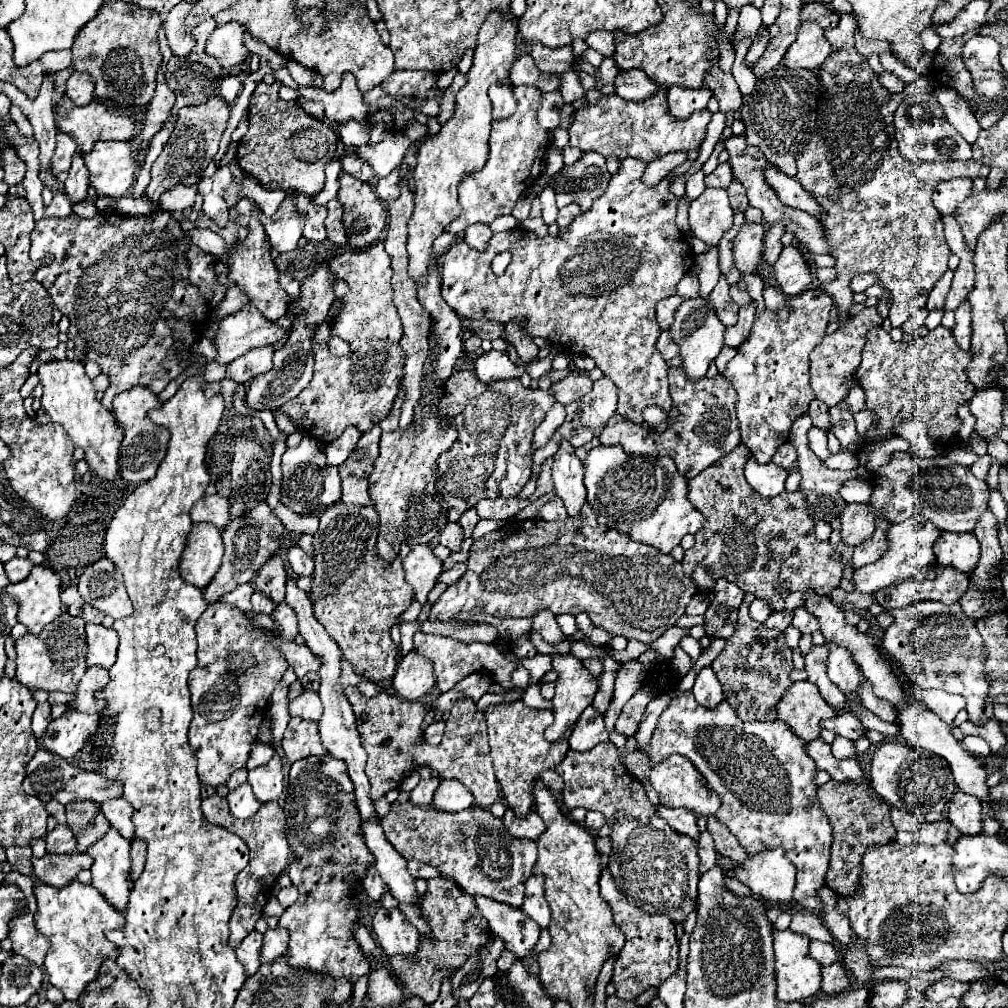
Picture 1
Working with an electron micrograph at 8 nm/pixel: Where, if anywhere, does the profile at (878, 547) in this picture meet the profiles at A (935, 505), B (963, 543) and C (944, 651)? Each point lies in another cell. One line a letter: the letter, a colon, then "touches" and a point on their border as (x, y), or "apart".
A: touches (884, 519)
B: apart
C: apart

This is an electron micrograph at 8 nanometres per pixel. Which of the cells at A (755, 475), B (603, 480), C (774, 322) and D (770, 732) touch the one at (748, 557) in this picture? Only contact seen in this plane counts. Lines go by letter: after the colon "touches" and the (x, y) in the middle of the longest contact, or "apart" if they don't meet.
A: touches (753, 487)
B: touches (695, 508)
C: touches (746, 447)
D: apart

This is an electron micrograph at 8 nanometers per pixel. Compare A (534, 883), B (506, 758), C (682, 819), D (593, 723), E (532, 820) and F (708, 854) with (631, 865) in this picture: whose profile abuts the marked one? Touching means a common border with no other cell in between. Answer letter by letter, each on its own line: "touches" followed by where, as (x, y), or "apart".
A: apart
B: touches (559, 774)
C: touches (673, 828)
D: touches (590, 748)
E: apart
F: touches (699, 859)

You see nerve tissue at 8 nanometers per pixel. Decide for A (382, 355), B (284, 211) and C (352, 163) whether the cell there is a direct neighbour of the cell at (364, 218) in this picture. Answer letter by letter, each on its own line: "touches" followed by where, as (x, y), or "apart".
A: touches (363, 247)
B: apart
C: touches (355, 176)

